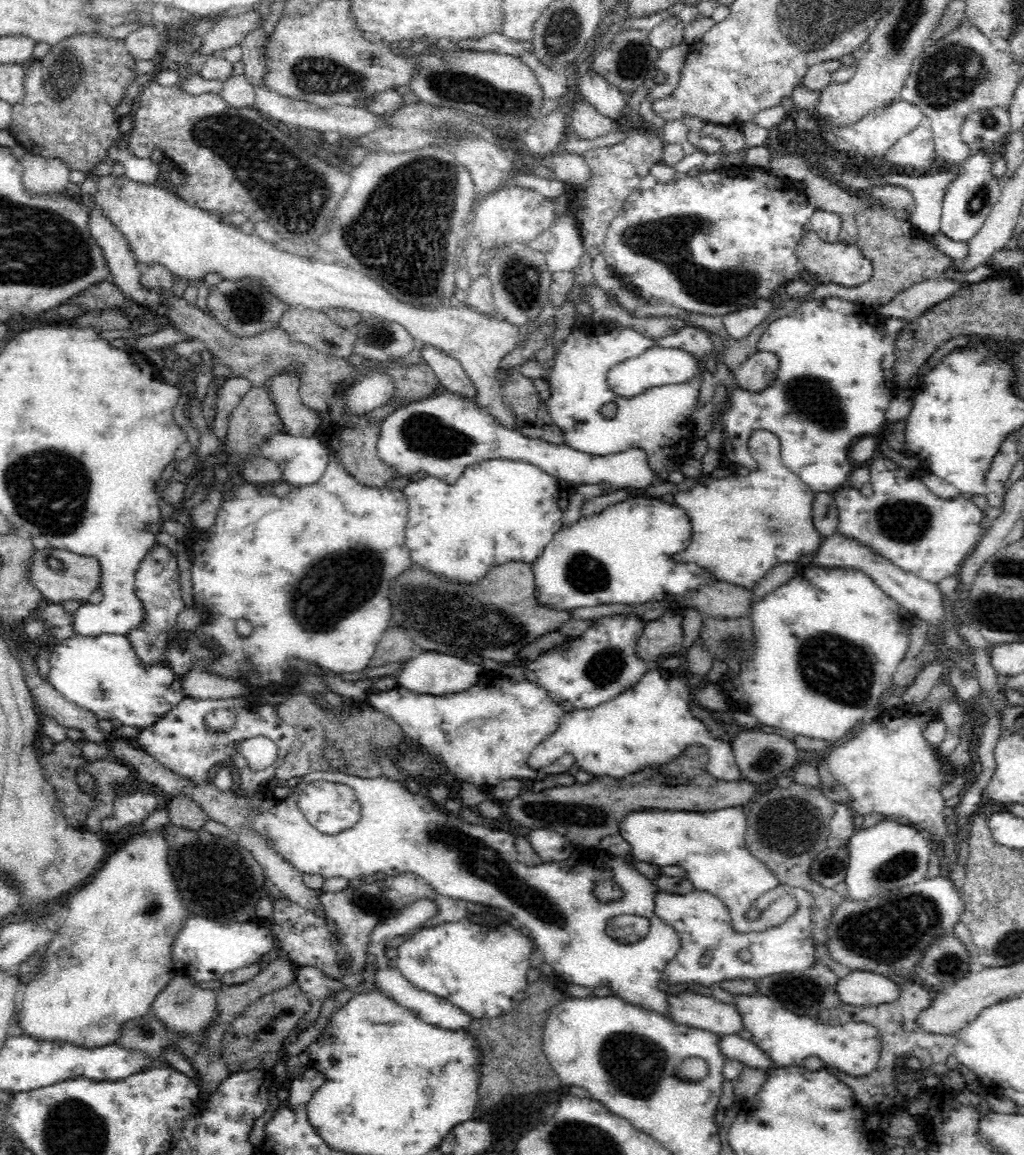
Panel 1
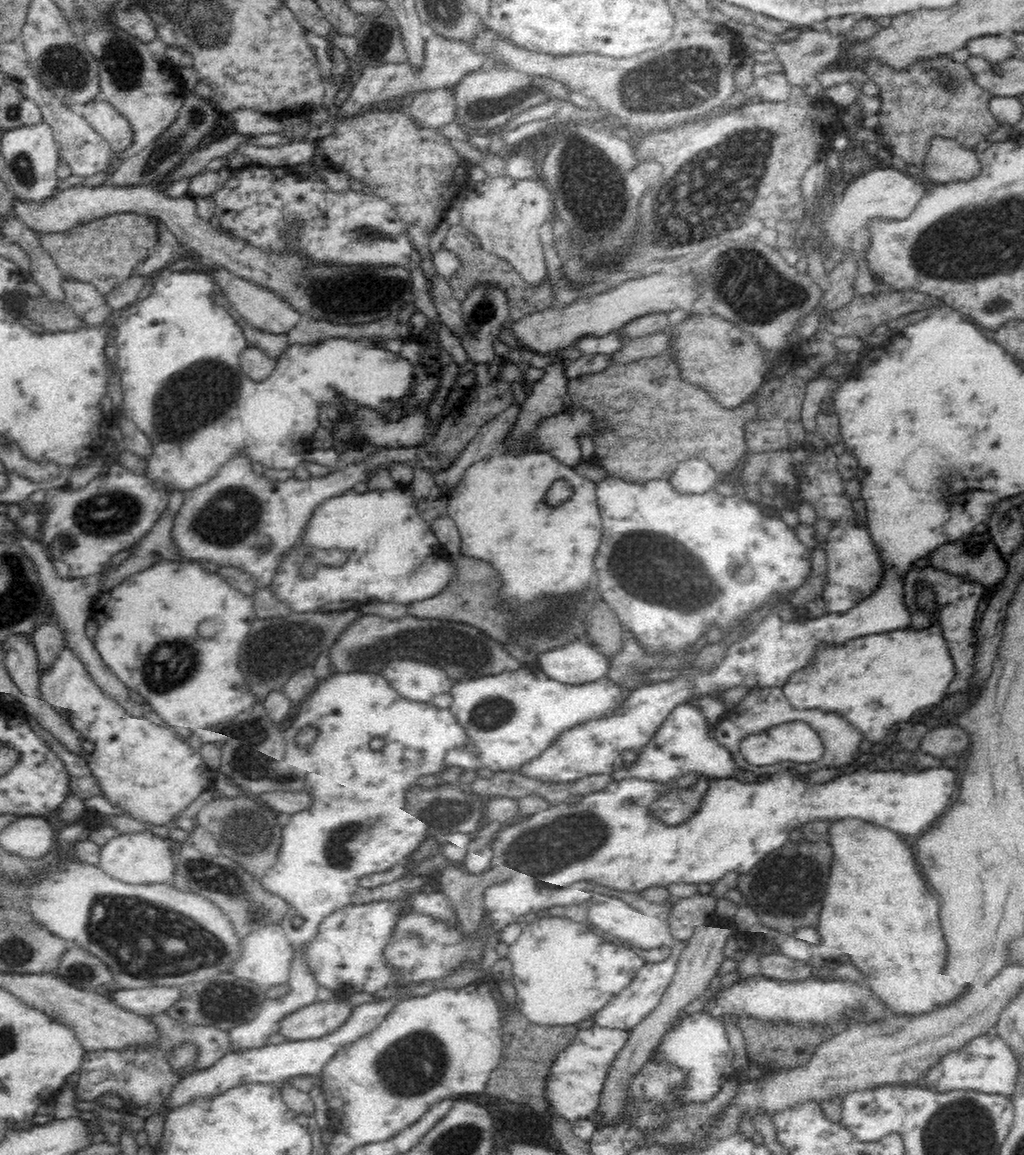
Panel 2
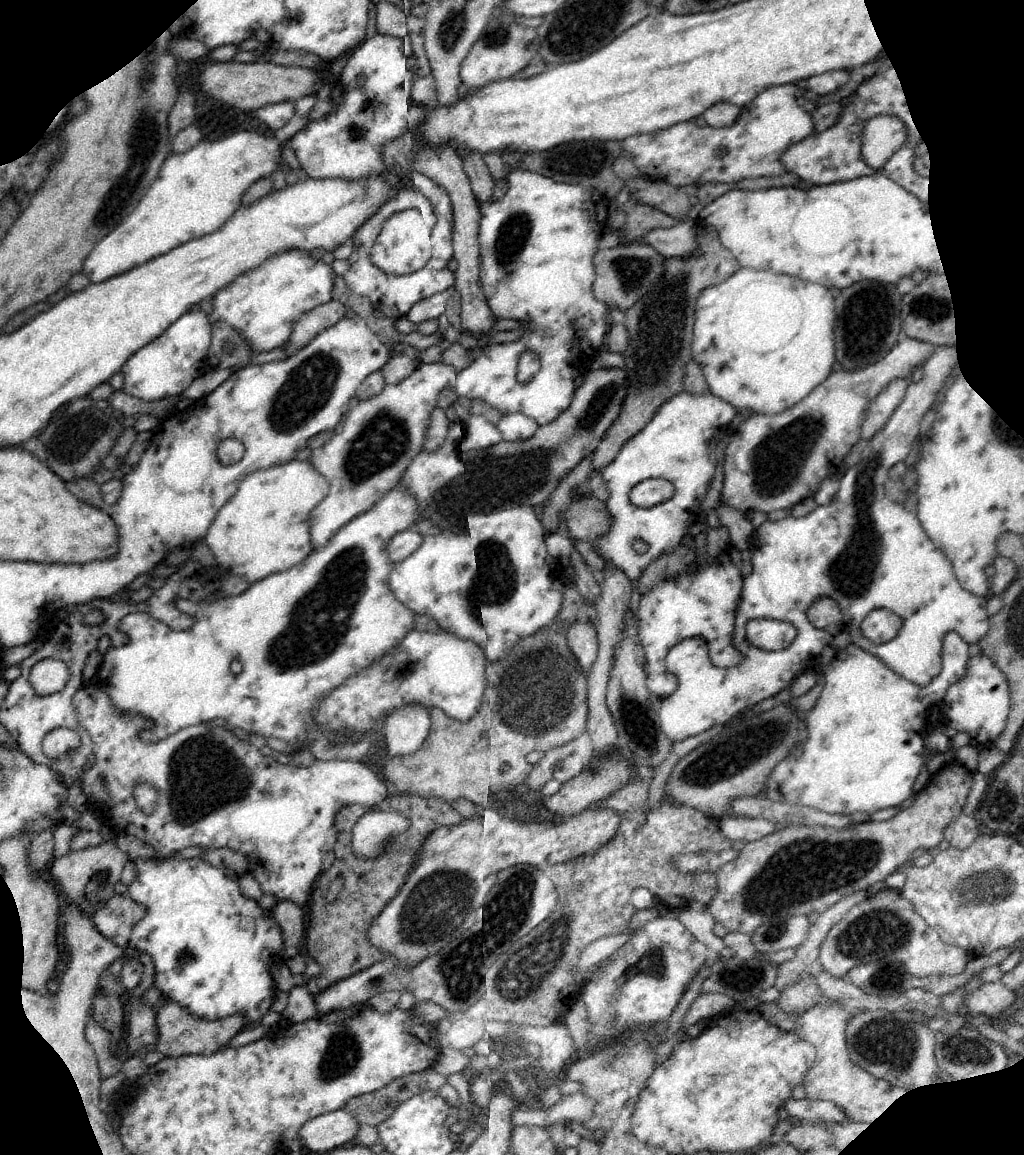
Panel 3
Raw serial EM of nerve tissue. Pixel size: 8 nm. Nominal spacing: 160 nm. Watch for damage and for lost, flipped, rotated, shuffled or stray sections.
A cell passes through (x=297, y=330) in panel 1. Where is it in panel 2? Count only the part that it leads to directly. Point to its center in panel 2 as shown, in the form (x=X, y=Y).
(x=633, y=351)

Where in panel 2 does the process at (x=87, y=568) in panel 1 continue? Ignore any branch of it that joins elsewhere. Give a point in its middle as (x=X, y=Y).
(x=975, y=558)

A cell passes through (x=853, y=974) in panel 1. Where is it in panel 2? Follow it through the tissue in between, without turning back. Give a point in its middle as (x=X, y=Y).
(x=149, y=1002)

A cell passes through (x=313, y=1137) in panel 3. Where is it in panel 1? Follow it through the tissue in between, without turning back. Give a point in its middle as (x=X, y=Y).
(x=159, y=229)

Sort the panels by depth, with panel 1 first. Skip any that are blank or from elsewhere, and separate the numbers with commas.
1, 2, 3

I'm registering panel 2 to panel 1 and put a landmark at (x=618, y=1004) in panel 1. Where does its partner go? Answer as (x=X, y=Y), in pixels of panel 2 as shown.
(x=419, y=1008)

